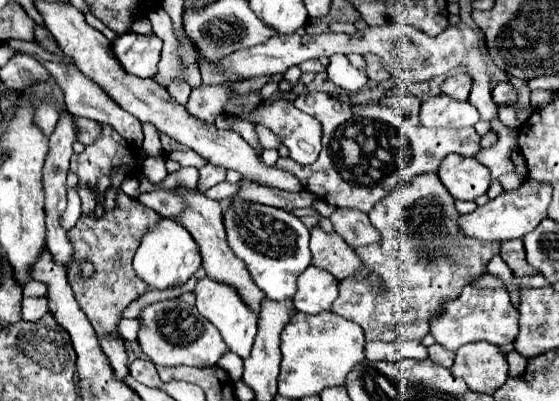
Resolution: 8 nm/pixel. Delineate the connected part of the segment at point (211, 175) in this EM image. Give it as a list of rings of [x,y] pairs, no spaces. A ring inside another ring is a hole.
[[[205,164],[201,170],[199,170],[199,190],[207,190],[219,182],[225,180],[225,168],[219,168],[215,164]]]

